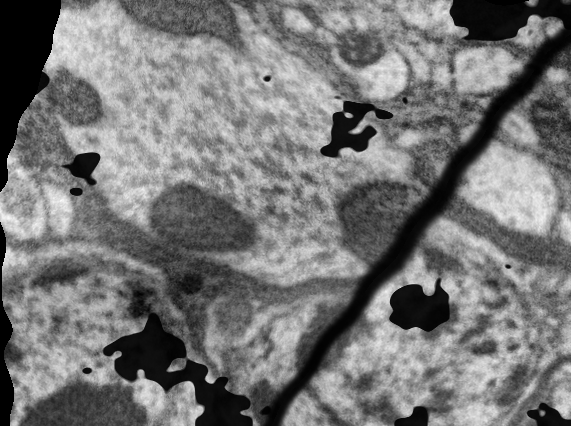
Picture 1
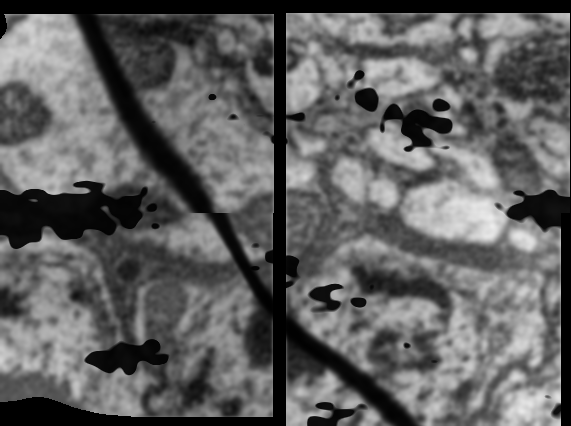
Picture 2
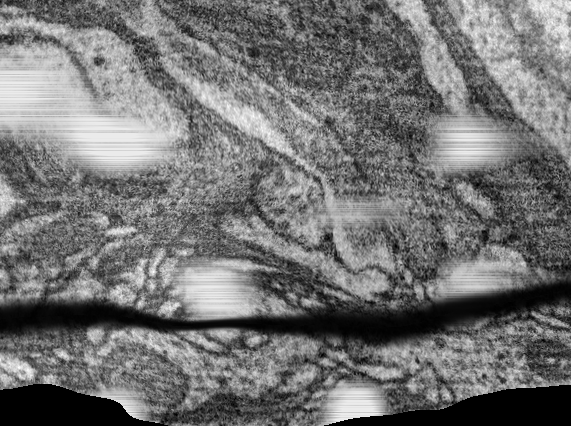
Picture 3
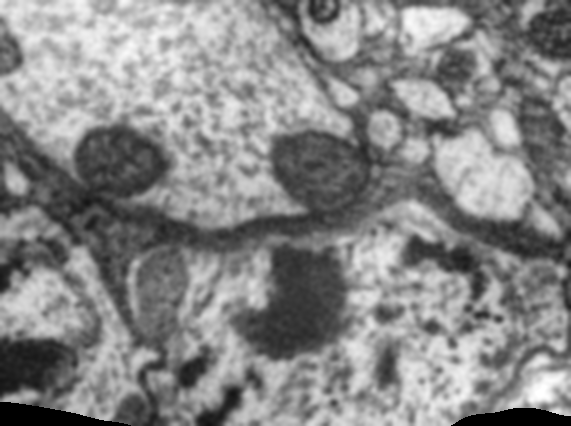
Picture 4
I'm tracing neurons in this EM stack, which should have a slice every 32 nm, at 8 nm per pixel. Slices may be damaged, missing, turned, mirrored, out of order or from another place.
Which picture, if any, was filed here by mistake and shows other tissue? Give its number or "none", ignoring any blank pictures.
3

